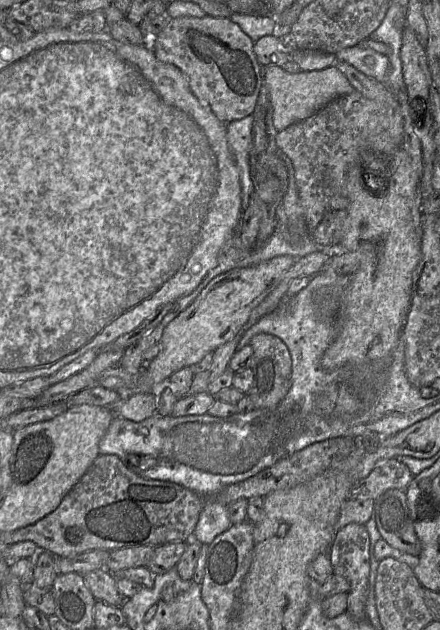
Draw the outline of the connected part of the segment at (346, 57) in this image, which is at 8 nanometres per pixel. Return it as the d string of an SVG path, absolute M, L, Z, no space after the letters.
M378 28L372 32L367 39L363 40L361 44L343 48L336 52L336 60L344 61L352 65L370 78L372 78L371 74L366 72L387 72L387 68L389 68L389 60L386 57L386 53L380 53L368 46L368 40L377 42L377 40L374 39L377 32Z

